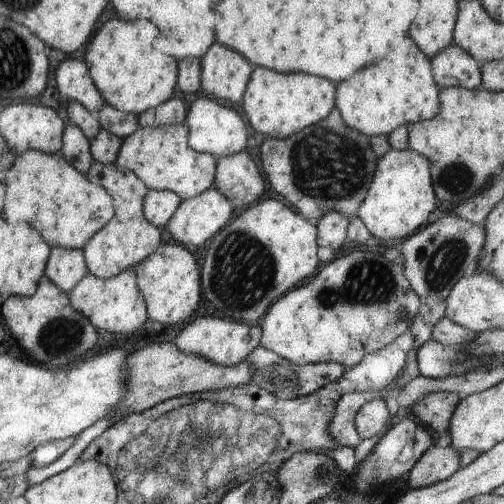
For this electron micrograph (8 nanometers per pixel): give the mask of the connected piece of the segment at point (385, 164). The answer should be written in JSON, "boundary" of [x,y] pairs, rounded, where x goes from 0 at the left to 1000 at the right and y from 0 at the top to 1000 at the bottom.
{"boundary":[[[776,294],[750,317],[734,377],[702,429],[710,431],[718,444],[726,448],[730,460],[746,472],[784,478],[806,472],[810,466],[815,468],[817,462],[839,452],[849,429],[865,413],[867,385],[861,385],[863,373],[857,373],[857,363],[855,319],[851,315],[813,294],[802,298]]]}

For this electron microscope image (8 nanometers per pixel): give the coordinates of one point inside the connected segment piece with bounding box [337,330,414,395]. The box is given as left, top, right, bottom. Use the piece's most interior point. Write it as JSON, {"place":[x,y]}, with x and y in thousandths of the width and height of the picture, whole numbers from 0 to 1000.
{"place":[748,734]}

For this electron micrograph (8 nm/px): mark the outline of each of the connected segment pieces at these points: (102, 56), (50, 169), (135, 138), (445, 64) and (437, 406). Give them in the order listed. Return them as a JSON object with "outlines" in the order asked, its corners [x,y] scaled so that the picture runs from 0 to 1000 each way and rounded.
{"outlines":[[[[218,36],[190,60],[179,99],[167,99],[167,123],[179,139],[188,169],[210,206],[248,224],[276,228],[296,214],[341,194],[349,179],[349,119],[333,107],[306,103],[302,83],[313,75],[313,56],[290,40],[242,40]]],[[[58,298],[38,306],[14,343],[8,413],[2,429],[22,444],[56,442],[69,450],[103,490],[161,494],[206,446],[226,433],[224,389],[206,371],[183,363],[173,347],[155,341],[119,304],[95,306]]],[[[365,248],[274,252],[244,274],[226,325],[234,337],[266,343],[292,363],[294,373],[337,379],[359,395],[375,395],[427,371],[433,313],[421,304],[381,298],[377,254]]],[[[893,85],[853,119],[861,159],[873,177],[905,169],[931,177],[954,171],[958,123],[940,119],[911,91]]],[[[861,776],[831,790],[813,813],[837,841],[857,845],[871,859],[887,857],[899,813],[913,796],[905,780]]]]}

